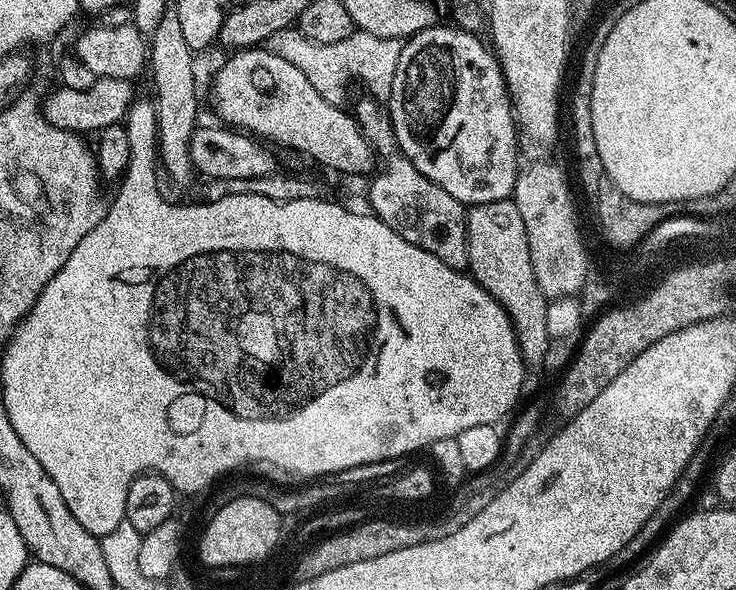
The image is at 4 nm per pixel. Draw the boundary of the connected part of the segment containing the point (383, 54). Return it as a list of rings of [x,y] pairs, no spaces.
[[[291,26],[274,33],[270,39],[270,47],[274,54],[286,58],[286,62],[294,62],[294,66],[298,66],[298,70],[302,70],[302,74],[310,78],[310,86],[314,86],[314,90],[318,90],[318,94],[322,94],[326,102],[335,104],[343,101],[344,87],[351,80],[365,84],[369,97],[380,102],[387,101],[394,82],[394,70],[398,70],[402,44],[399,39],[378,38],[359,30],[353,31],[352,36],[342,42],[316,44]]]

